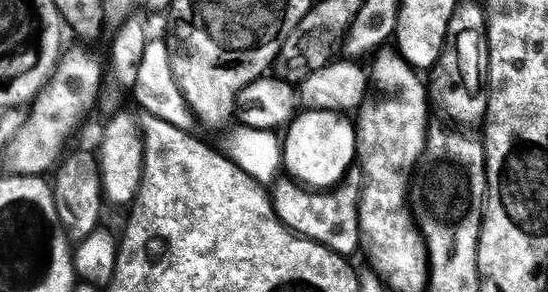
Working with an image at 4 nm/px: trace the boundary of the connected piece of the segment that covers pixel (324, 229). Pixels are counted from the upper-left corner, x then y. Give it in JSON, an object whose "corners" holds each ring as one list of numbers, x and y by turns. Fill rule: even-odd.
{"corners":[[362,170,348,171,347,178,334,189,312,189,290,177,280,178,273,189,276,217,296,235,312,239,344,257,351,257,358,249,363,239,359,220,359,206,363,197]]}

